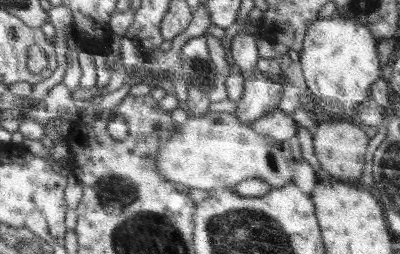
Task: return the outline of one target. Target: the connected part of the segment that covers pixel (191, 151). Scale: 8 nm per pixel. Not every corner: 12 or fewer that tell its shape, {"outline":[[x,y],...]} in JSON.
{"outline":[[223,111],[161,147],[167,181],[208,191],[294,179],[284,147]]}

